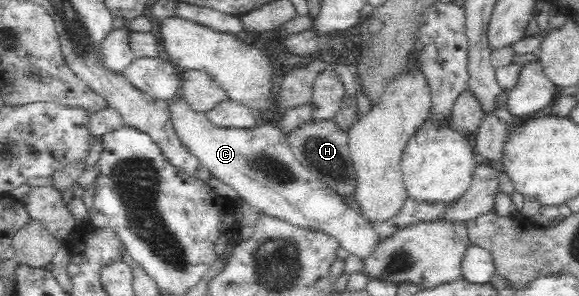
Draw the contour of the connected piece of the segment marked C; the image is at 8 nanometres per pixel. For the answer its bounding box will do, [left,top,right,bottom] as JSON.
[165,94,378,258]

